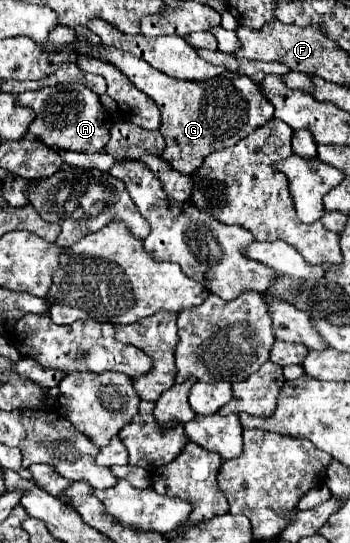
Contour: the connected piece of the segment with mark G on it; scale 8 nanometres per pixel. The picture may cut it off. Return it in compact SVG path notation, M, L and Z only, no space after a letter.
M79 39L73 43L75 53L89 53L93 57L105 59L119 67L129 81L143 93L147 93L161 111L161 127L159 131L165 137L165 151L163 157L171 163L173 169L177 169L183 175L191 175L203 165L203 159L219 149L231 147L237 141L245 139L249 133L253 133L257 127L265 125L273 117L271 103L261 95L259 85L255 85L245 75L233 75L233 77L213 77L205 81L183 81L169 77L161 71L155 71L145 63L143 59L113 49L113 47L91 47L87 41Z

